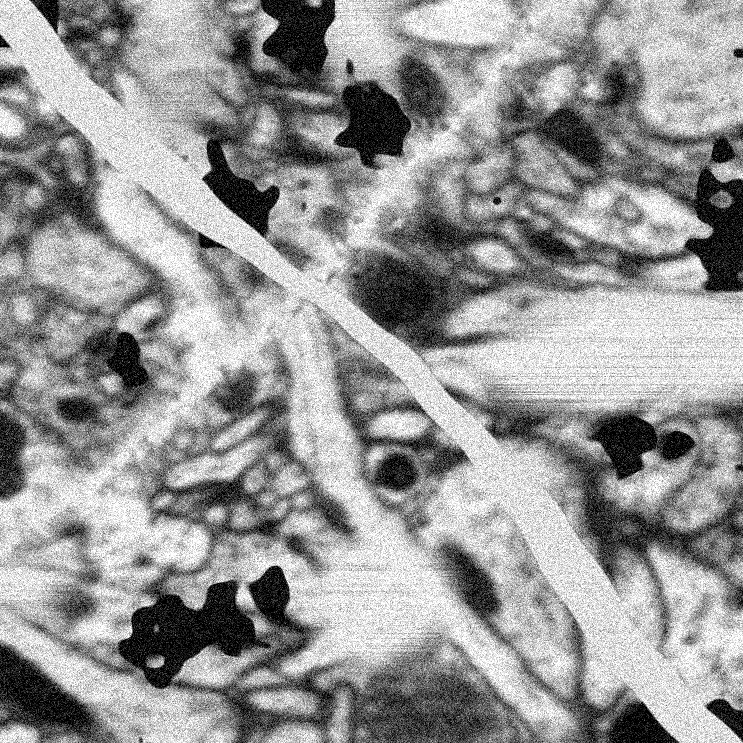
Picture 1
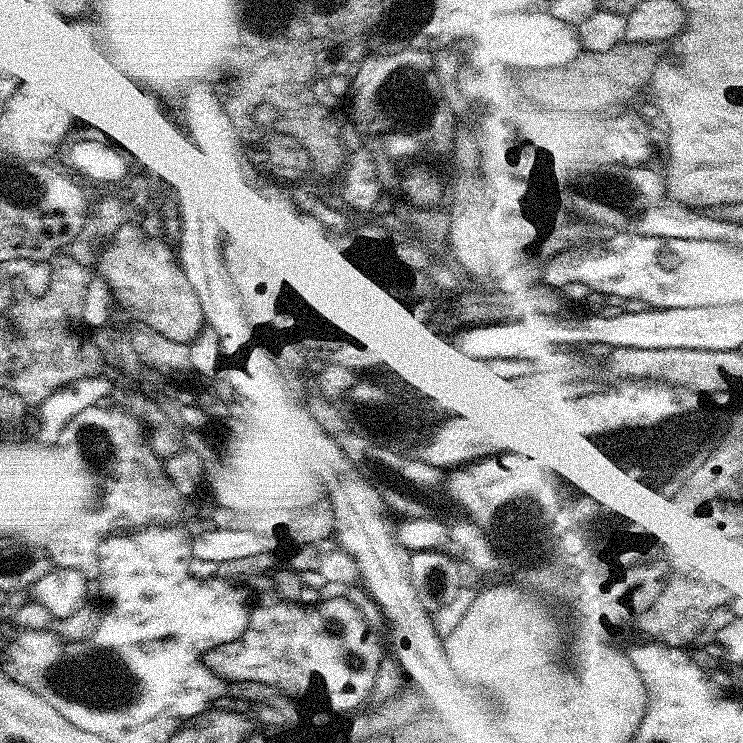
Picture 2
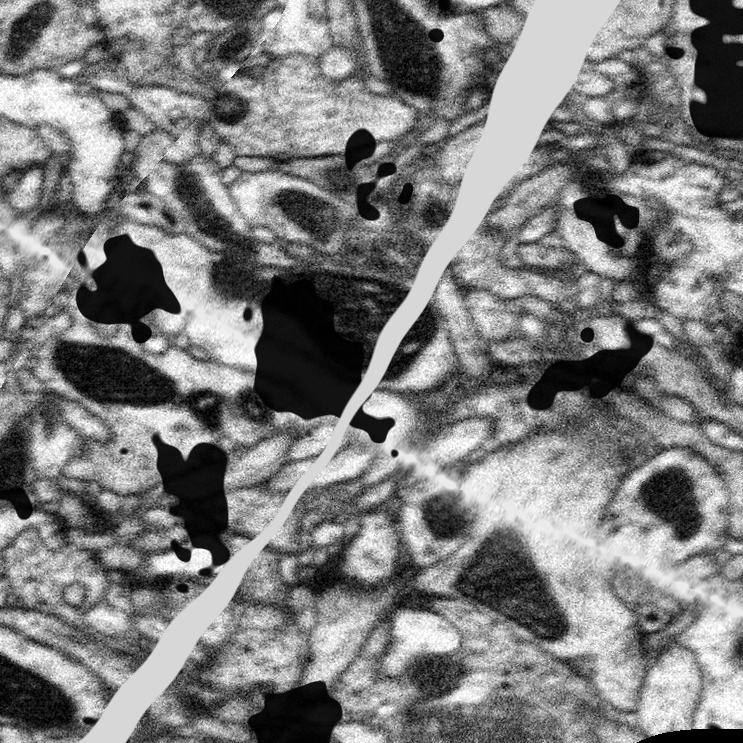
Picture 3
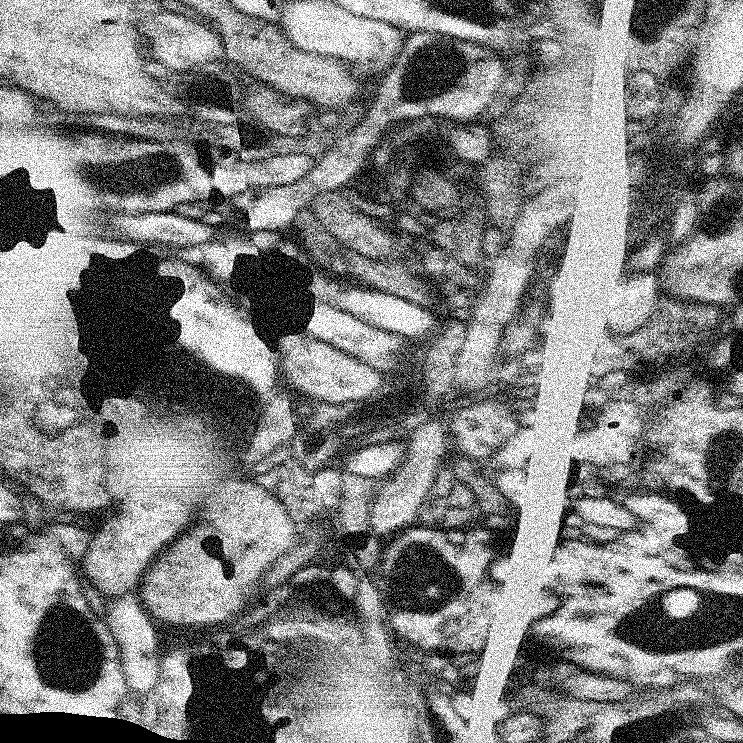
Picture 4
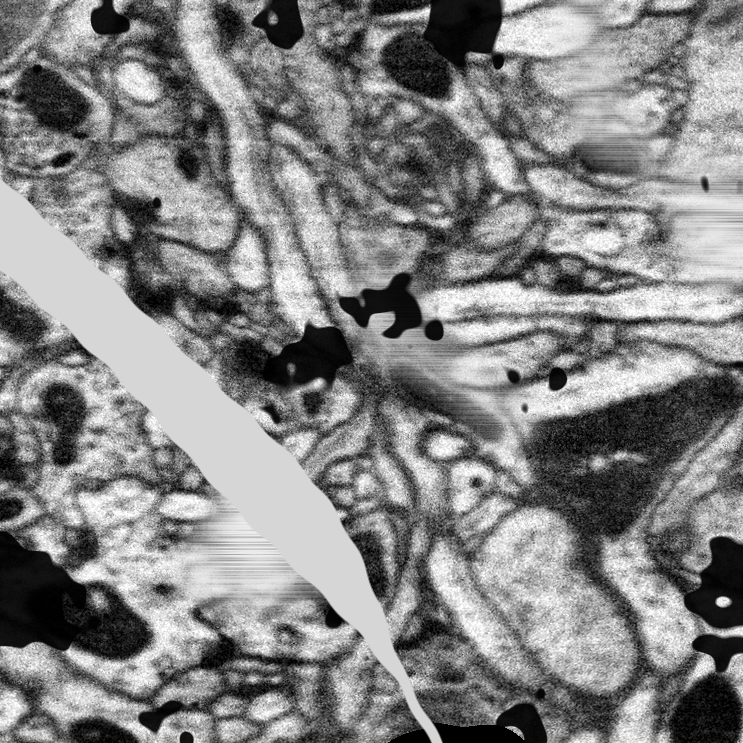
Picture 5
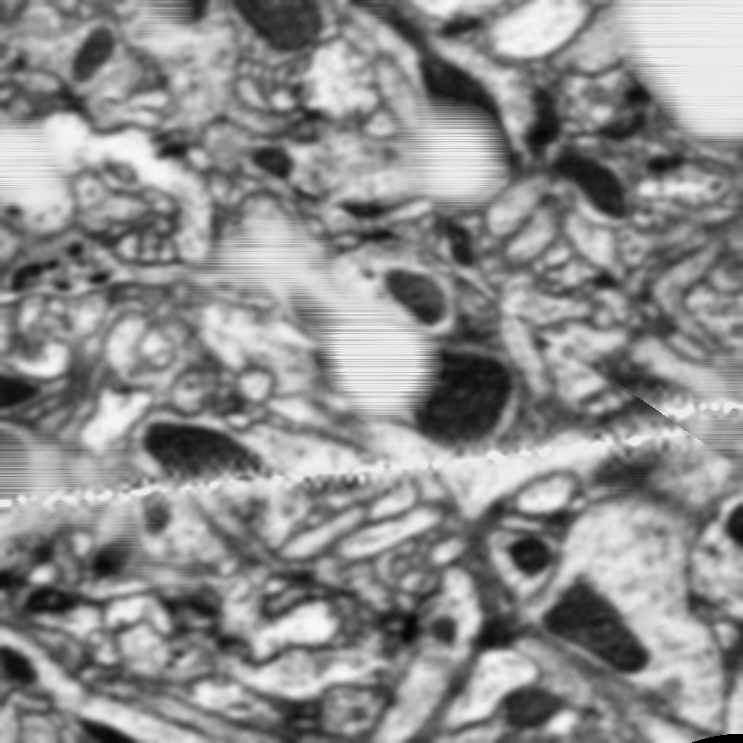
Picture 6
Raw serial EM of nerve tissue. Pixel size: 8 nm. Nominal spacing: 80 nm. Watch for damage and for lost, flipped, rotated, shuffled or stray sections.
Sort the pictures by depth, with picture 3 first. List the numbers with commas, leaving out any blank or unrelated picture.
3, 6, 1, 2, 5, 4

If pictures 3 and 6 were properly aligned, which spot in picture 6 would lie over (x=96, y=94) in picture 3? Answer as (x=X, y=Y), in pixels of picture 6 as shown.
(x=189, y=151)

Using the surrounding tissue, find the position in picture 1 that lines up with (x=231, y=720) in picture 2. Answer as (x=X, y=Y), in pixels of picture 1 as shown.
(x=214, y=650)

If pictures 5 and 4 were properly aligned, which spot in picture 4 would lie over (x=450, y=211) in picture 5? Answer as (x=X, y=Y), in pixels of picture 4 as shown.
(x=387, y=213)

